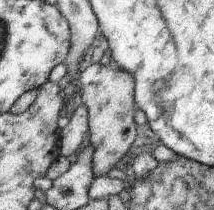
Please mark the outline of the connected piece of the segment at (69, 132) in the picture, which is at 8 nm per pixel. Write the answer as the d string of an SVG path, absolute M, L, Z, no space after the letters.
M80 104L73 110L73 115L68 125L60 132L60 155L68 157L78 153L88 139L88 109L85 104Z

